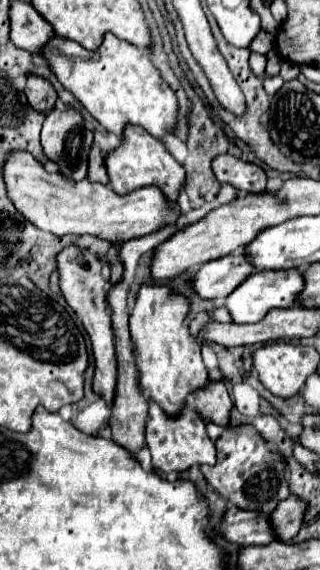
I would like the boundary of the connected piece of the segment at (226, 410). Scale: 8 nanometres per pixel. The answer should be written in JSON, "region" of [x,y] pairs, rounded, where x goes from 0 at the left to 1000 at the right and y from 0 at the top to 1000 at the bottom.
{"region":[[[659,670],[634,688],[609,688],[603,709],[609,709],[609,719],[628,726],[628,733],[653,737],[659,744],[716,751],[728,705],[697,670]]]}

